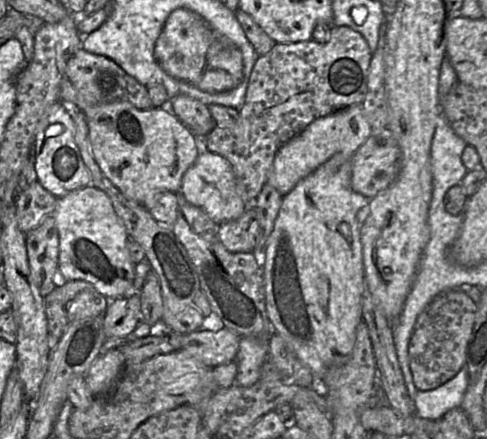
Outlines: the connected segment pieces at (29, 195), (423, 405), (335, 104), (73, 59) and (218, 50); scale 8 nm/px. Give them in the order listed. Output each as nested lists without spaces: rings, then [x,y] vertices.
[[[38,181],[19,192],[15,200],[16,219],[20,230],[26,234],[40,224],[55,209],[57,197]]]
[[[466,363],[449,381],[433,390],[420,391],[414,397],[415,414],[422,419],[439,420],[445,413],[461,406],[468,388]]]
[[[332,26],[329,39],[325,43],[318,43],[313,39],[296,43],[277,43],[269,53],[257,59],[256,64],[252,70],[244,104],[239,111],[239,120],[237,123],[234,126],[228,128],[216,126],[204,139],[200,140],[202,149],[206,149],[212,153],[221,155],[230,162],[233,167],[238,194],[247,207],[254,205],[255,199],[260,193],[262,187],[267,182],[267,176],[274,162],[275,156],[283,145],[285,145],[288,141],[305,129],[315,119],[329,115],[340,109],[362,103],[366,94],[368,69],[371,56],[372,54],[369,46],[360,33],[348,26]]]
[[[79,48],[68,60],[65,69],[65,78],[75,88],[77,95],[76,106],[85,112],[91,107],[125,101],[139,110],[154,108],[147,88],[135,78],[127,74],[118,64],[108,57],[96,55]]]
[[[185,8],[175,9],[167,18],[155,43],[154,59],[167,75],[187,81],[199,90],[208,93],[232,90],[241,83],[243,78],[243,59],[240,50],[233,43],[224,39],[202,16]]]

